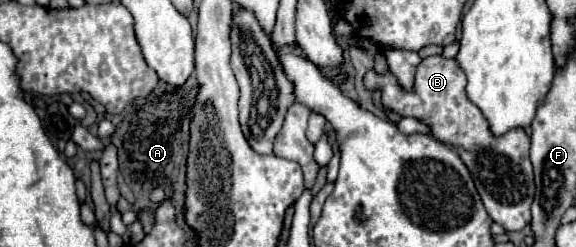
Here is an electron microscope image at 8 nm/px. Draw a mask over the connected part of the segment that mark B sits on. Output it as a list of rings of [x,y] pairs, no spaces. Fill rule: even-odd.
[[[433,55],[427,57],[415,73],[415,89],[413,91],[403,91],[395,77],[391,73],[379,75],[375,71],[369,71],[365,75],[365,87],[369,89],[381,89],[383,93],[383,105],[387,109],[397,111],[399,115],[409,115],[409,117],[417,117],[423,123],[427,123],[431,127],[431,135],[443,143],[449,143],[457,149],[459,157],[463,159],[463,163],[467,165],[467,169],[473,175],[475,187],[481,195],[481,201],[489,213],[489,217],[499,223],[505,231],[521,231],[529,221],[531,221],[531,203],[533,203],[533,193],[535,193],[535,185],[533,185],[533,169],[531,169],[531,161],[529,161],[529,137],[523,129],[511,129],[509,133],[501,135],[501,137],[493,137],[489,131],[489,125],[485,121],[485,117],[481,115],[479,107],[473,105],[467,95],[465,95],[465,73],[459,69],[459,65],[453,59],[443,59],[441,55]]]

